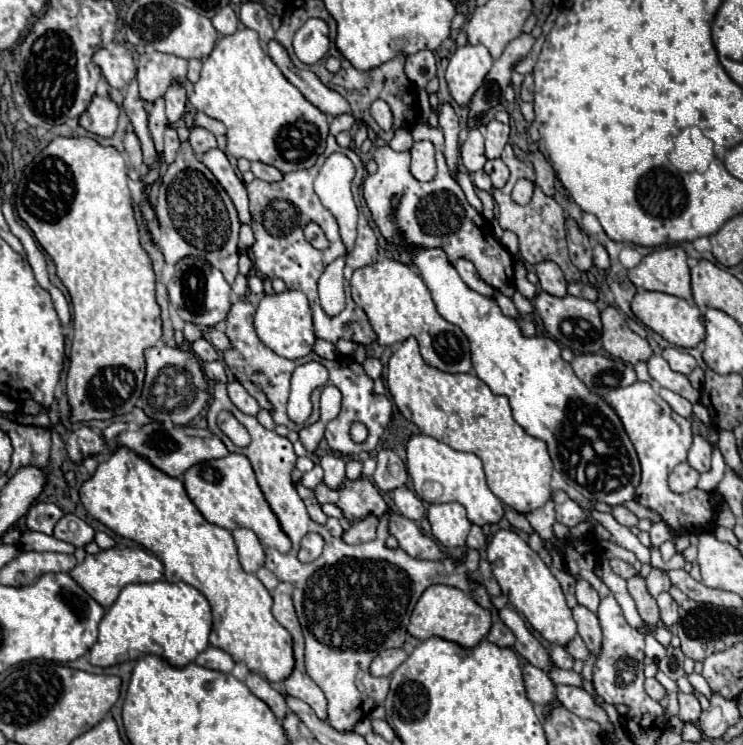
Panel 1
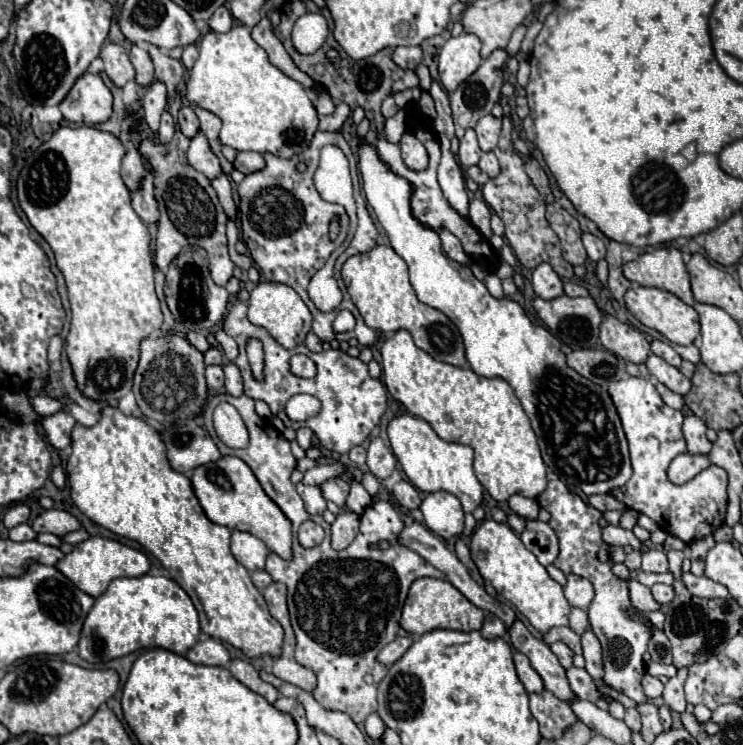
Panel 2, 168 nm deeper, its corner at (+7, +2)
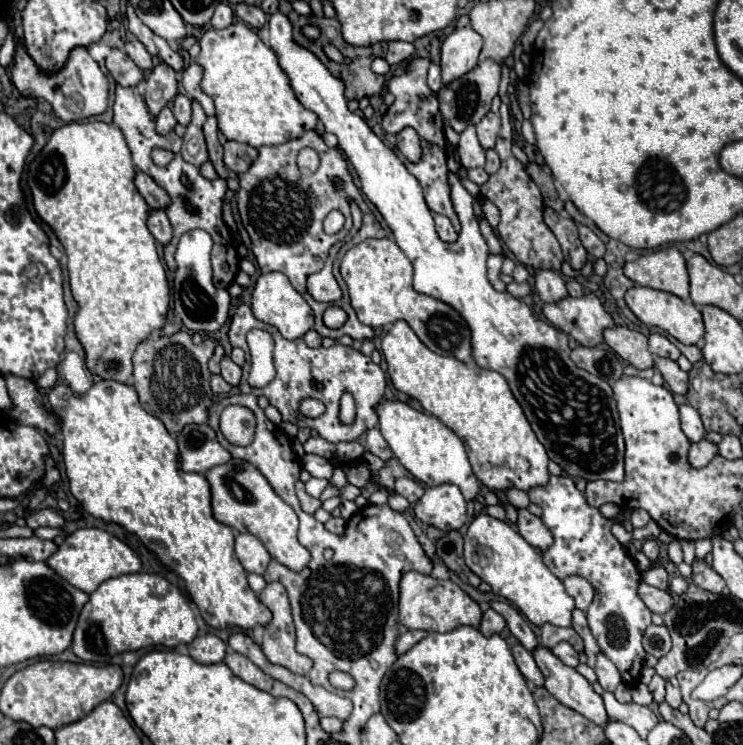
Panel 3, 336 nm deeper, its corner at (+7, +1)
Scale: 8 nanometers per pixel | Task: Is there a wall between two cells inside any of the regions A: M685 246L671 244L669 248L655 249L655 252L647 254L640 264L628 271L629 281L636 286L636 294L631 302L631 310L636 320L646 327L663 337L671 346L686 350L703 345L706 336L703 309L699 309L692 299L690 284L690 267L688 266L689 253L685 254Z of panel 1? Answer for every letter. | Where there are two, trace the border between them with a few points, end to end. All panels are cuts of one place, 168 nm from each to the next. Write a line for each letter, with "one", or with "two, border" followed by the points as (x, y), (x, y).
A: two, border (637, 290), (644, 288), (663, 291), (693, 303)

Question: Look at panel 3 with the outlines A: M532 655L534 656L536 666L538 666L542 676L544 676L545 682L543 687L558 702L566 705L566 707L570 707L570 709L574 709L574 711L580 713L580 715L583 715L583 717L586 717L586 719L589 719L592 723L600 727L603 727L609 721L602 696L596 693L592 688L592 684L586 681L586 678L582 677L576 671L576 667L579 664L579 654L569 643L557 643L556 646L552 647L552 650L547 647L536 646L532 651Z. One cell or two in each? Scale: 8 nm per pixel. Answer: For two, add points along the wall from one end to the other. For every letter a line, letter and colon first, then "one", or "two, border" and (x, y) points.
A: two, border (550, 650), (565, 664), (575, 668)

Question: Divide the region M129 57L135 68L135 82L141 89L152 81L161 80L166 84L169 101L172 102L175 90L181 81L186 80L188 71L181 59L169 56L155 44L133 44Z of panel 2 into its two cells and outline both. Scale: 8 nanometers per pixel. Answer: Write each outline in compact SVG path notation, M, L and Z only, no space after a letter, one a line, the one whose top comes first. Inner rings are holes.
M133 44L128 53L135 68L135 82L141 89L148 87L155 80L155 69L146 44Z
M147 43L146 47L152 63L154 63L155 79L161 80L166 84L169 101L172 102L175 96L175 90L181 81L186 80L188 71L182 64L181 59L175 59L169 56L155 44Z

